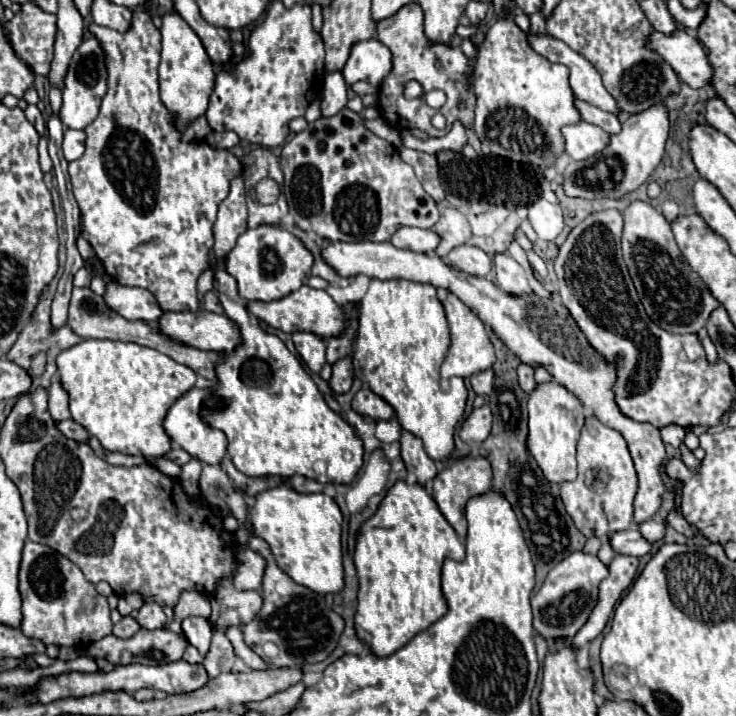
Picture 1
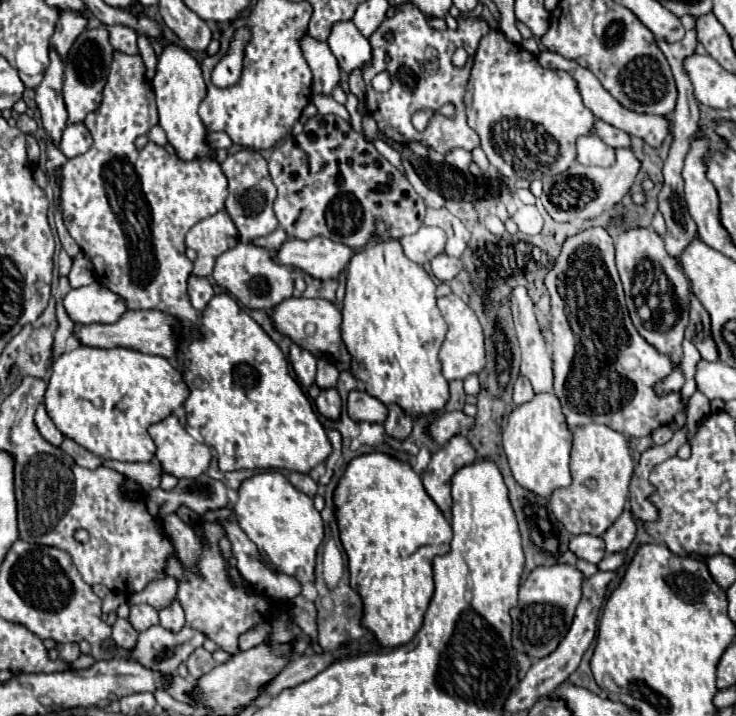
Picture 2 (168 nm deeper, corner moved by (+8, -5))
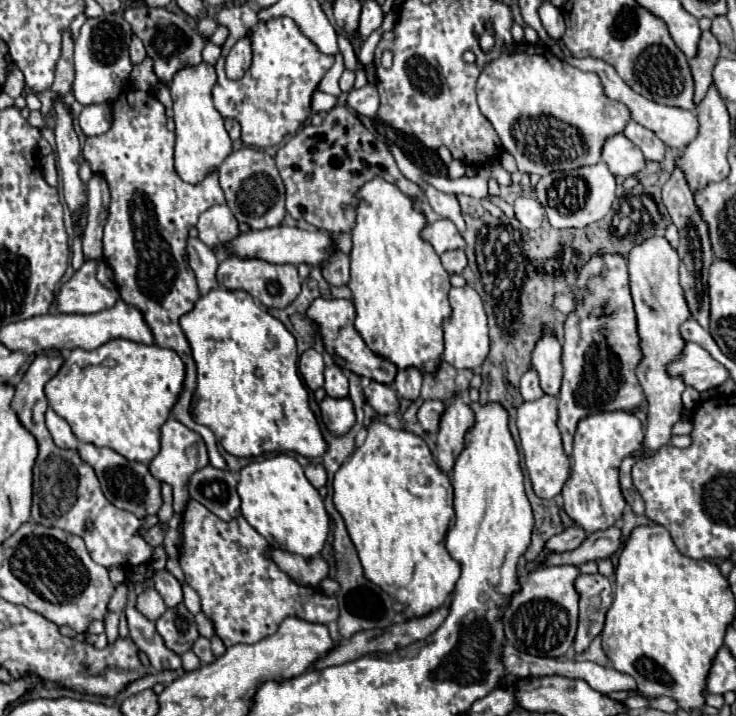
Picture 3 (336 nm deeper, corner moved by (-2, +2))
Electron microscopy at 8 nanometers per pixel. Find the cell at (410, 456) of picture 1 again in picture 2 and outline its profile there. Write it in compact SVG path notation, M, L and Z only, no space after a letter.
M389 405L389 417L385 421L385 431L387 435L391 435L393 439L407 439L411 435L411 429L413 429L413 421L411 417L403 415L403 411L397 407L397 405Z

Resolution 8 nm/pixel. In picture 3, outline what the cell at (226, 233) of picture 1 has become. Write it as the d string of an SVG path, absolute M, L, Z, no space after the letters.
M217 204L199 216L197 230L199 230L199 238L209 248L213 248L215 252L221 254L221 250L217 250L217 246L235 238L239 234L239 224L225 204Z

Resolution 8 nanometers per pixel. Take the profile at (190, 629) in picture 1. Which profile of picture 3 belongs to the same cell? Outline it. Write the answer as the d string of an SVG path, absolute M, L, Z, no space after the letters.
M157 570L153 572L153 576L149 578L153 582L153 588L163 596L165 604L169 608L177 606L179 602L183 602L183 592L181 592L181 584L167 572L167 570Z

